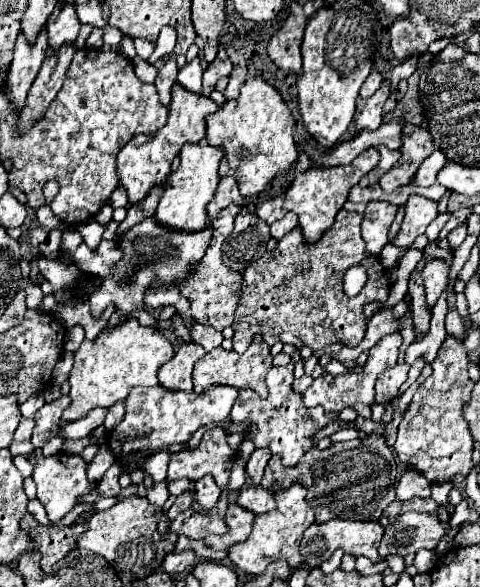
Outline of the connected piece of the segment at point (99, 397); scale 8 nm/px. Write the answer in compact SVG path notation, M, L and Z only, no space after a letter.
M135 318L107 328L99 334L97 340L83 340L75 352L75 364L69 376L71 384L71 406L63 412L65 422L75 422L85 418L89 410L97 406L113 406L119 400L125 400L131 388L135 386L155 386L159 384L159 368L175 356L173 344L157 328L141 326Z

